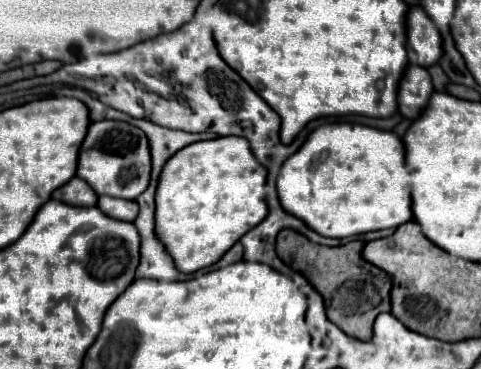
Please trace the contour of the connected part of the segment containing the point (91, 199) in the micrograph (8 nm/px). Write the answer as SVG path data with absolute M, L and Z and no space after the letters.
M72 177L68 183L58 187L52 193L52 199L68 205L76 205L76 207L90 207L98 201L94 191L90 191L90 187L86 187L86 183L82 183L82 179L78 177Z

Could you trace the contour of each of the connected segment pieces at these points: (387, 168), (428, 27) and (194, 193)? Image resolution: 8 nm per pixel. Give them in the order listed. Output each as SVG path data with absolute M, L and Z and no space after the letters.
M324 123L280 167L276 179L282 209L322 237L350 237L398 227L412 219L404 145L392 131L356 123Z
M412 5L406 13L406 35L408 35L408 61L420 67L428 67L436 63L442 55L440 35L434 23L430 23L428 15L420 5Z
M216 137L184 147L164 167L156 187L154 235L170 251L180 273L216 263L250 227L266 217L266 169L258 167L242 137Z

